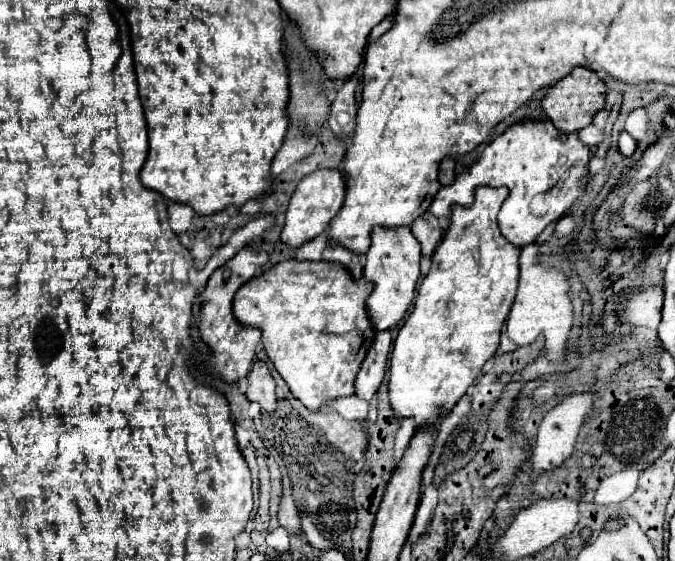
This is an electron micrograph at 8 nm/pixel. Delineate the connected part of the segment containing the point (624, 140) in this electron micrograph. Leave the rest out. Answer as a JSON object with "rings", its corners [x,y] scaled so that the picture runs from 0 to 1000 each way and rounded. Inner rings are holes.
{"rings":[[[921,232],[919,242],[916,242],[916,264],[924,278],[936,278],[939,267],[942,267],[942,253],[936,250],[936,242],[927,232]]]}

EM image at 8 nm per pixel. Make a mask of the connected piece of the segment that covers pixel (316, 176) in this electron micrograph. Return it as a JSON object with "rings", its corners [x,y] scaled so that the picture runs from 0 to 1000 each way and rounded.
{"rings":[[[489,299],[489,303],[468,303],[468,307],[456,310],[450,321],[444,321],[444,328],[430,357],[430,367],[424,378],[424,399],[418,410],[418,431],[433,442],[441,442],[450,431],[477,417],[486,406],[486,399],[492,396],[492,389],[504,378],[510,353],[513,353],[513,317],[510,317],[507,303]]]}

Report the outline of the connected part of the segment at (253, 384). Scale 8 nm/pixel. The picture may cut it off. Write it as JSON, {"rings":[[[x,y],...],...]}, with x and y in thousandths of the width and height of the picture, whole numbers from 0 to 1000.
{"rings":[[[388,642],[373,649],[373,660],[364,670],[364,709],[376,713],[388,724],[388,731],[403,734],[409,731],[409,702],[406,702],[406,674],[397,652]]]}

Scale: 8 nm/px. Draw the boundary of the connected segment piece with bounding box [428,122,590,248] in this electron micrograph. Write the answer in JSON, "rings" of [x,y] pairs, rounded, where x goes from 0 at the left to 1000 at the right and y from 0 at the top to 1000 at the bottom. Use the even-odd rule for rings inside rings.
{"rings":[[[776,217],[761,221],[747,239],[735,242],[729,257],[714,271],[711,285],[676,314],[673,328],[655,332],[646,346],[640,367],[634,371],[646,389],[667,389],[667,367],[699,364],[702,335],[720,328],[744,328],[756,339],[756,349],[747,357],[741,371],[741,410],[744,417],[764,439],[779,439],[782,431],[794,431],[800,414],[836,381],[856,349],[859,332],[865,328],[865,314],[871,310],[871,282],[874,260],[862,257],[853,239],[844,239],[839,253],[830,253],[827,232],[809,217]],[[809,346],[812,378],[806,385],[794,385],[785,378],[785,360],[791,349]]]}

